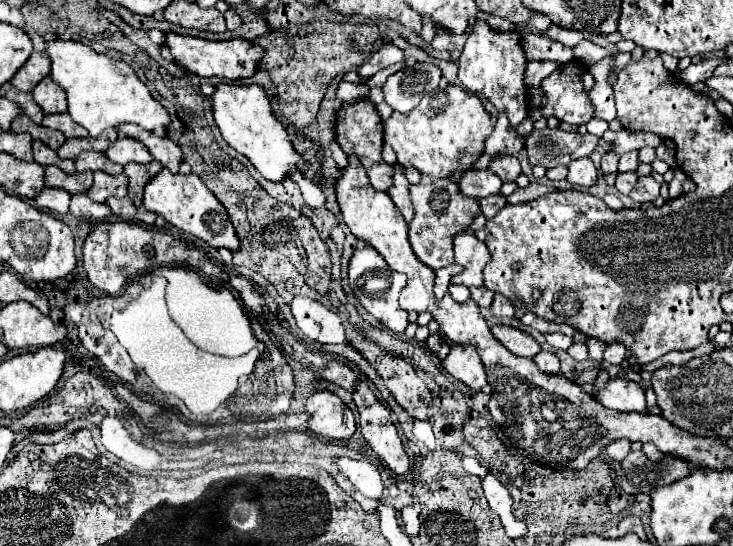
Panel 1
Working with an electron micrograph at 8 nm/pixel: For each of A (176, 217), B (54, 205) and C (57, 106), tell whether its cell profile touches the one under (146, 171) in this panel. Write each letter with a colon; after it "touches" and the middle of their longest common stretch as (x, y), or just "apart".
A: touches (147, 184)
B: apart
C: apart

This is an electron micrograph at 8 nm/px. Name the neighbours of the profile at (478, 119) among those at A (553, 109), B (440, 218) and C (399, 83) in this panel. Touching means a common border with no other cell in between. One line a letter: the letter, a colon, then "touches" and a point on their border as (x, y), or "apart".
A: apart
B: touches (434, 176)
C: touches (417, 104)

